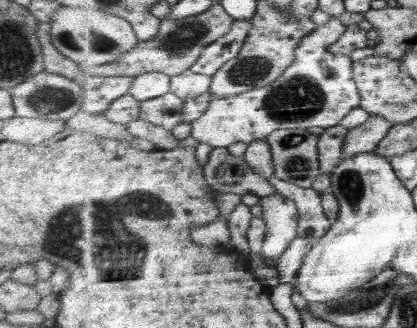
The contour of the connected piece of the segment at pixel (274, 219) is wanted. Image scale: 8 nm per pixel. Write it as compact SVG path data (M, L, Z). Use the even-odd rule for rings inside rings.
M281 192L262 197L259 204L264 208L262 217L269 226L263 253L275 266L280 263L283 254L289 250L291 242L299 237L298 204Z

